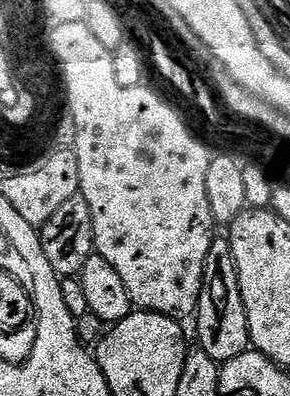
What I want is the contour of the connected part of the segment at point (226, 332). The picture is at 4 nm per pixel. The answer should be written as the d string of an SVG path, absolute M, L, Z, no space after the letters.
M214 238L211 249L207 249L207 261L203 265L201 296L197 302L197 339L200 350L207 353L219 365L239 357L250 350L249 326L243 297L239 293L239 277L235 257L231 253L228 238Z

